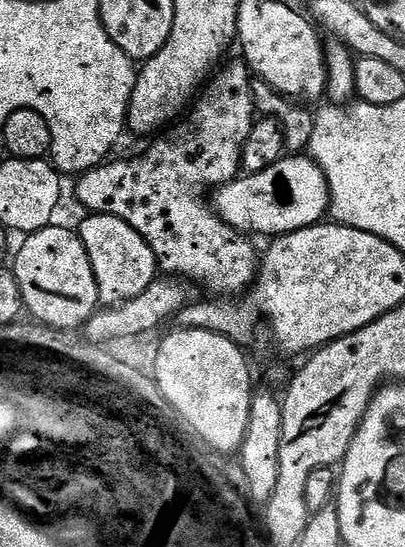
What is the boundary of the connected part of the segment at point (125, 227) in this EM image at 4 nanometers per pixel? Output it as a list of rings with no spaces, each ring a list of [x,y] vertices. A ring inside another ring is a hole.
[[[89,214],[85,216],[85,219],[81,222],[81,227],[79,227],[79,233],[81,243],[87,248],[91,268],[95,272],[97,296],[102,303],[118,304],[131,301],[133,297],[143,293],[152,284],[153,280],[158,277],[157,257],[151,252],[147,240],[143,240],[143,236],[139,236],[139,232],[135,232],[135,228],[131,228],[131,224],[119,220],[114,214]]]

